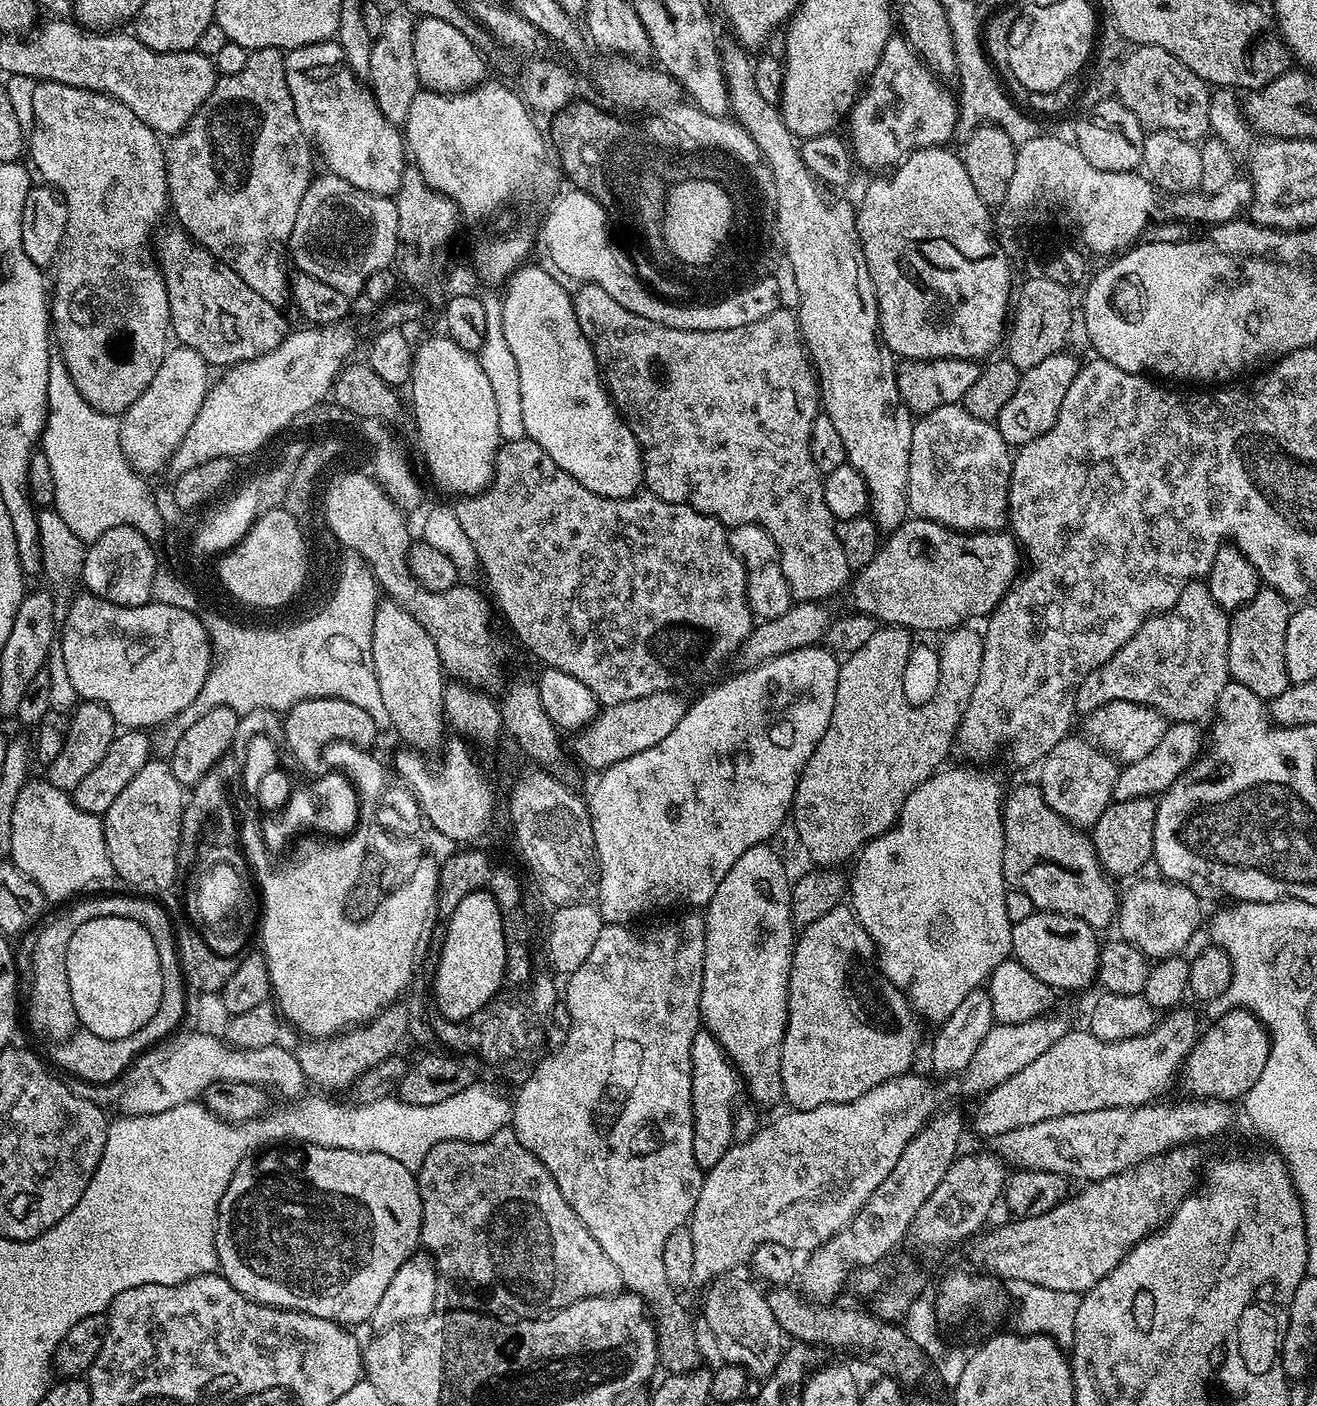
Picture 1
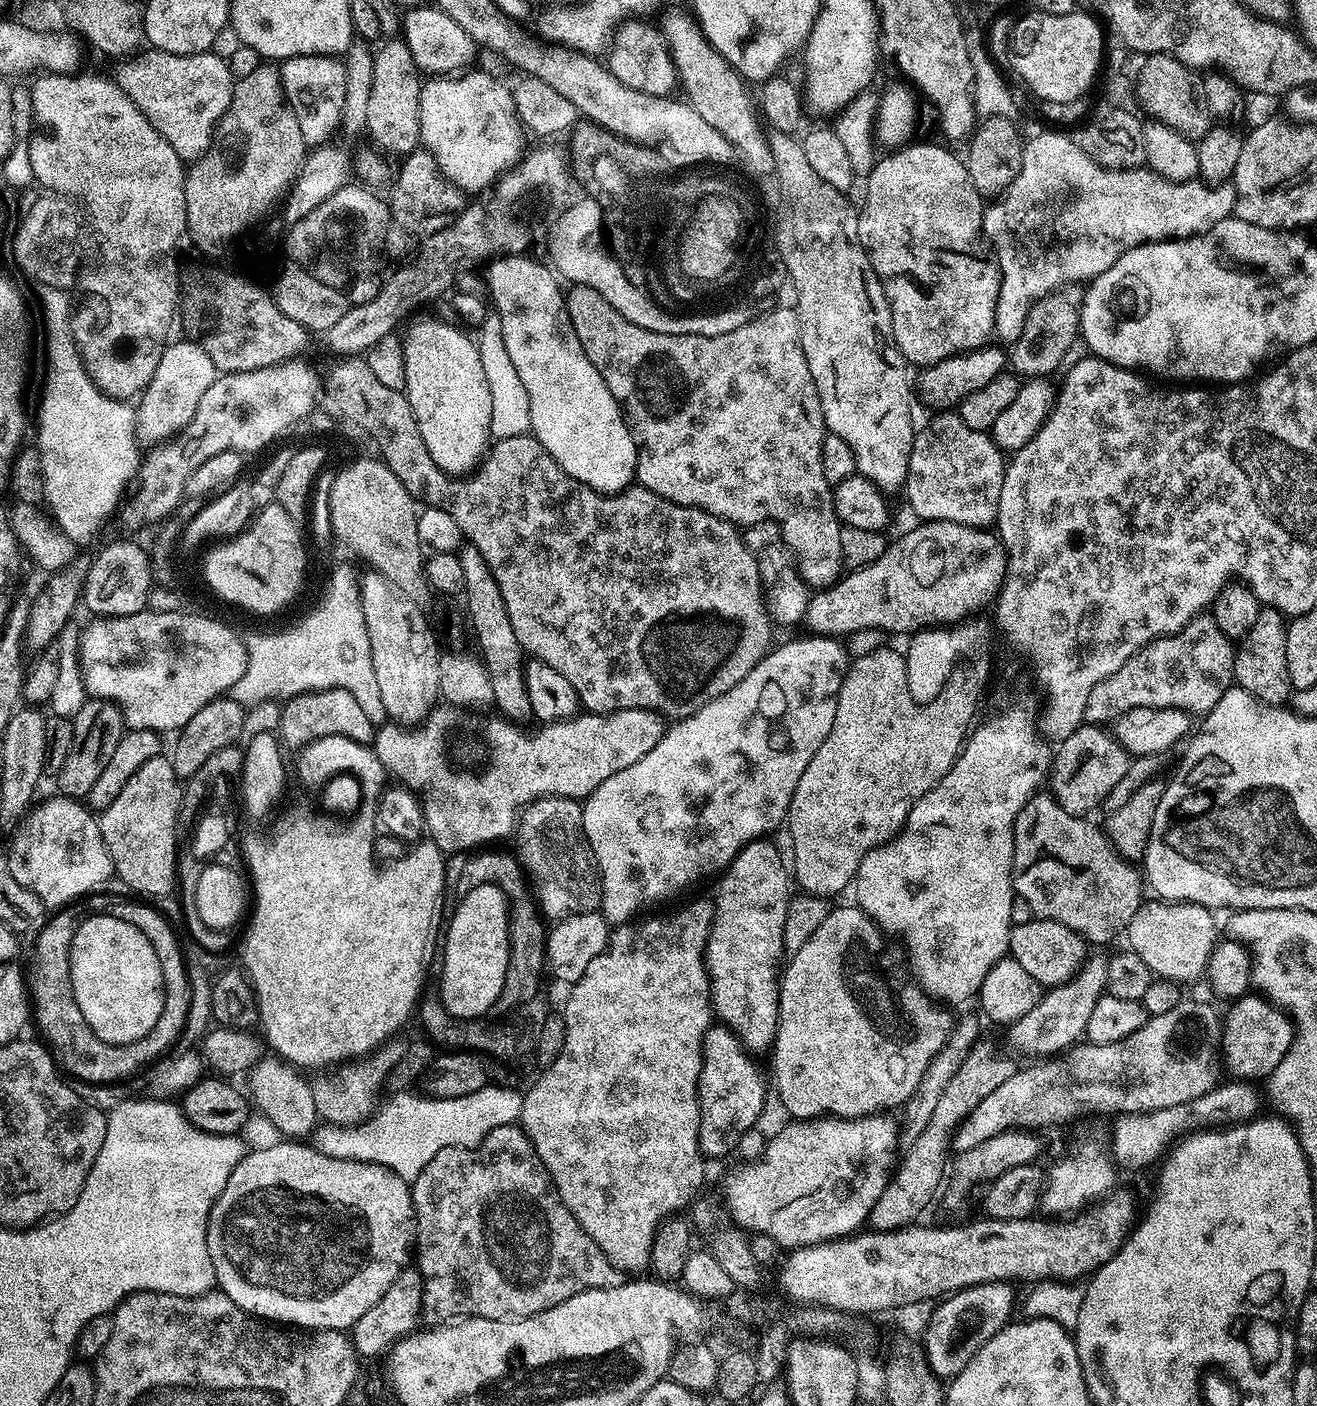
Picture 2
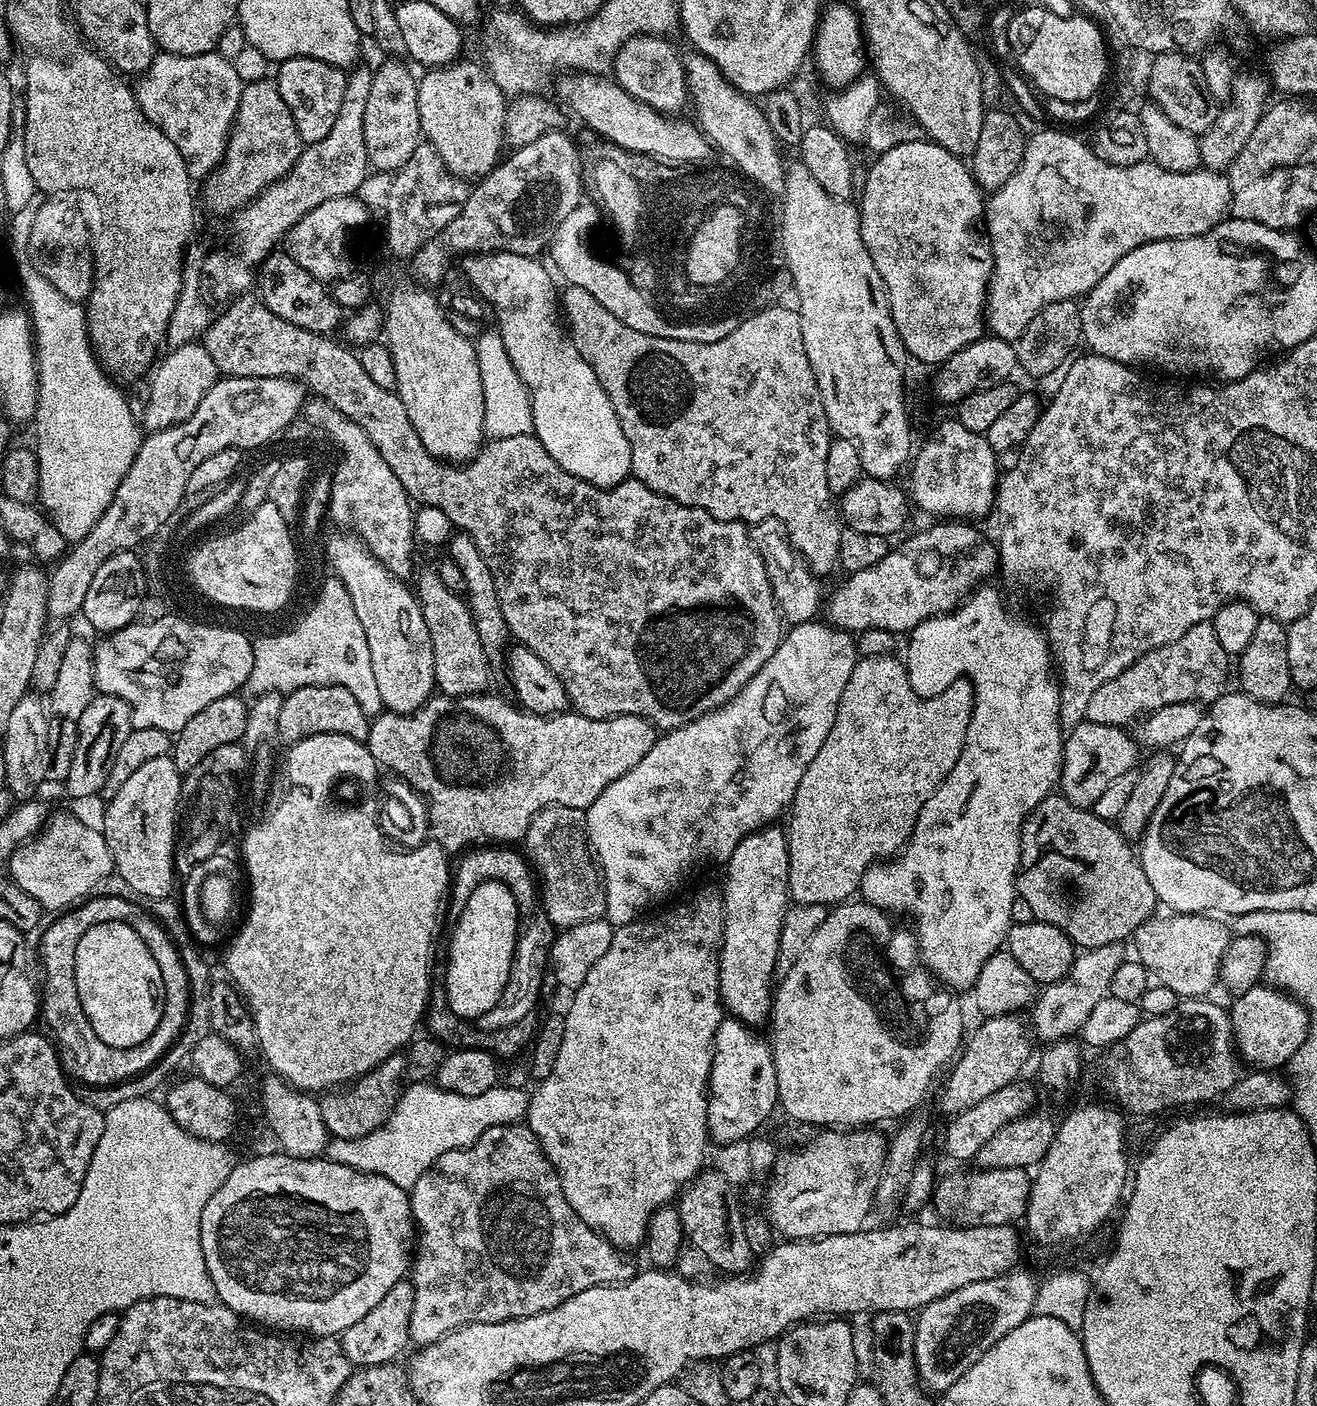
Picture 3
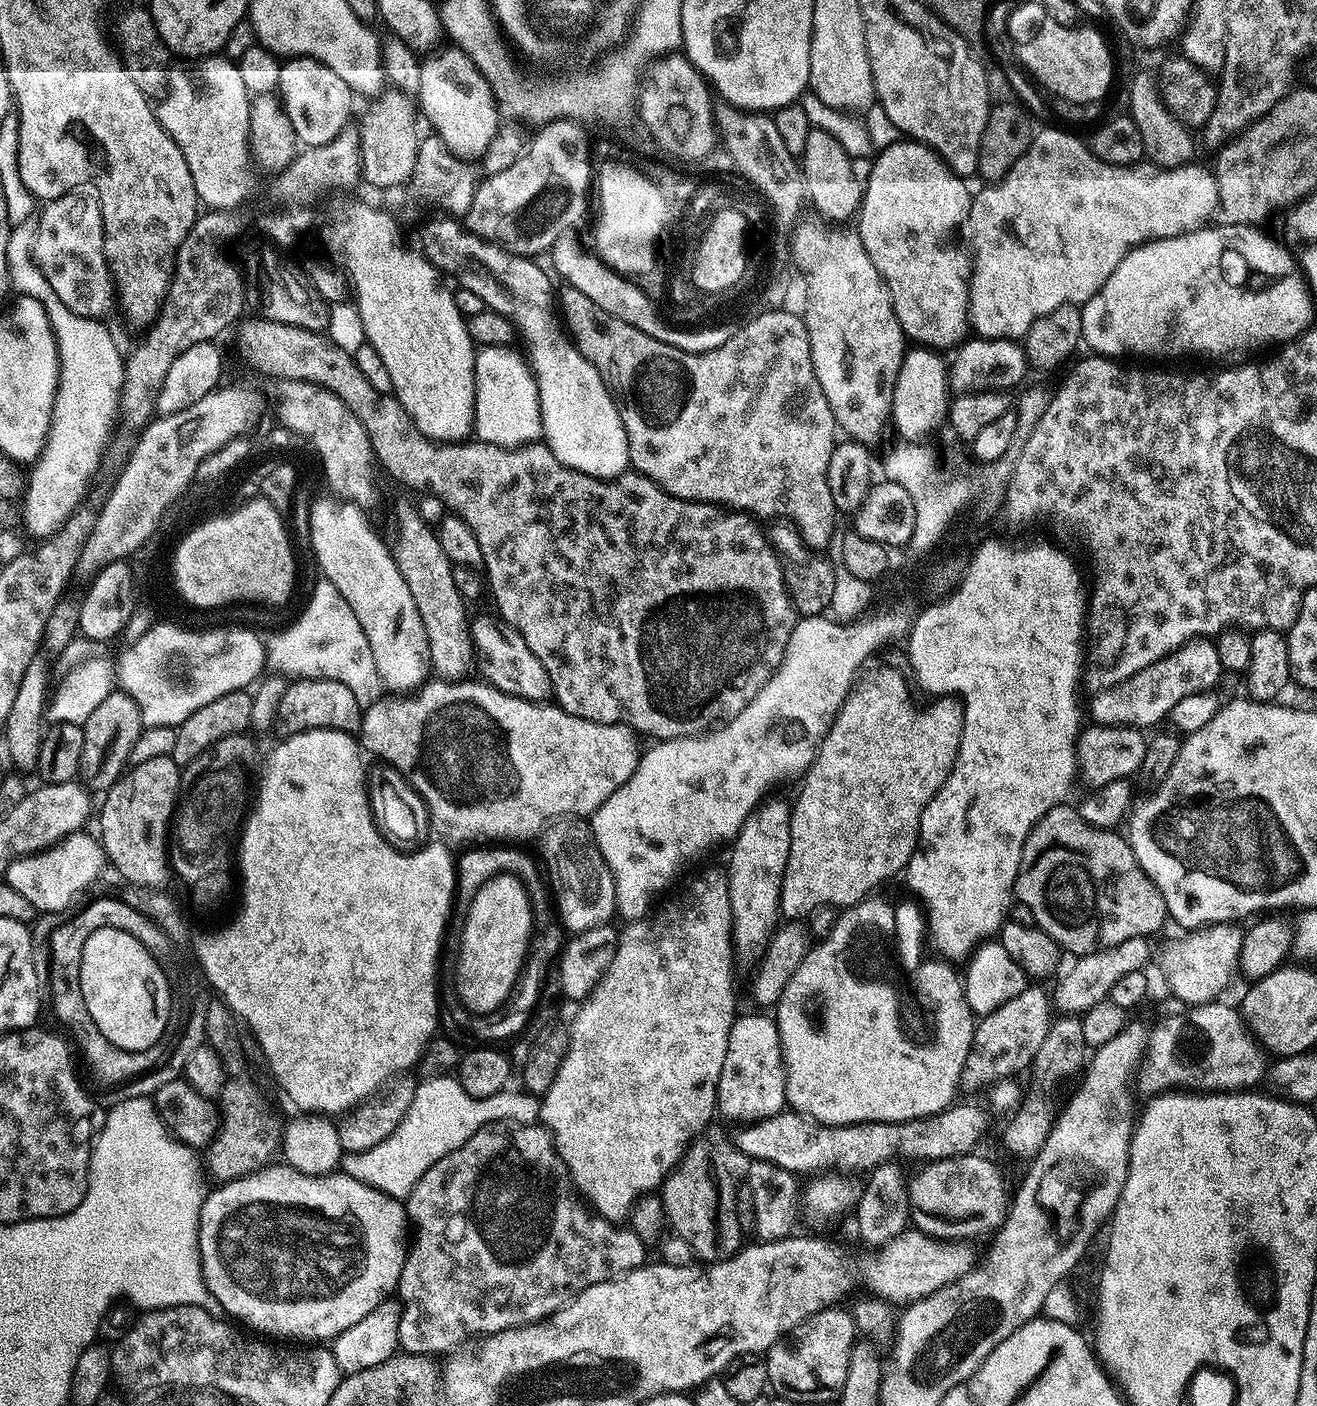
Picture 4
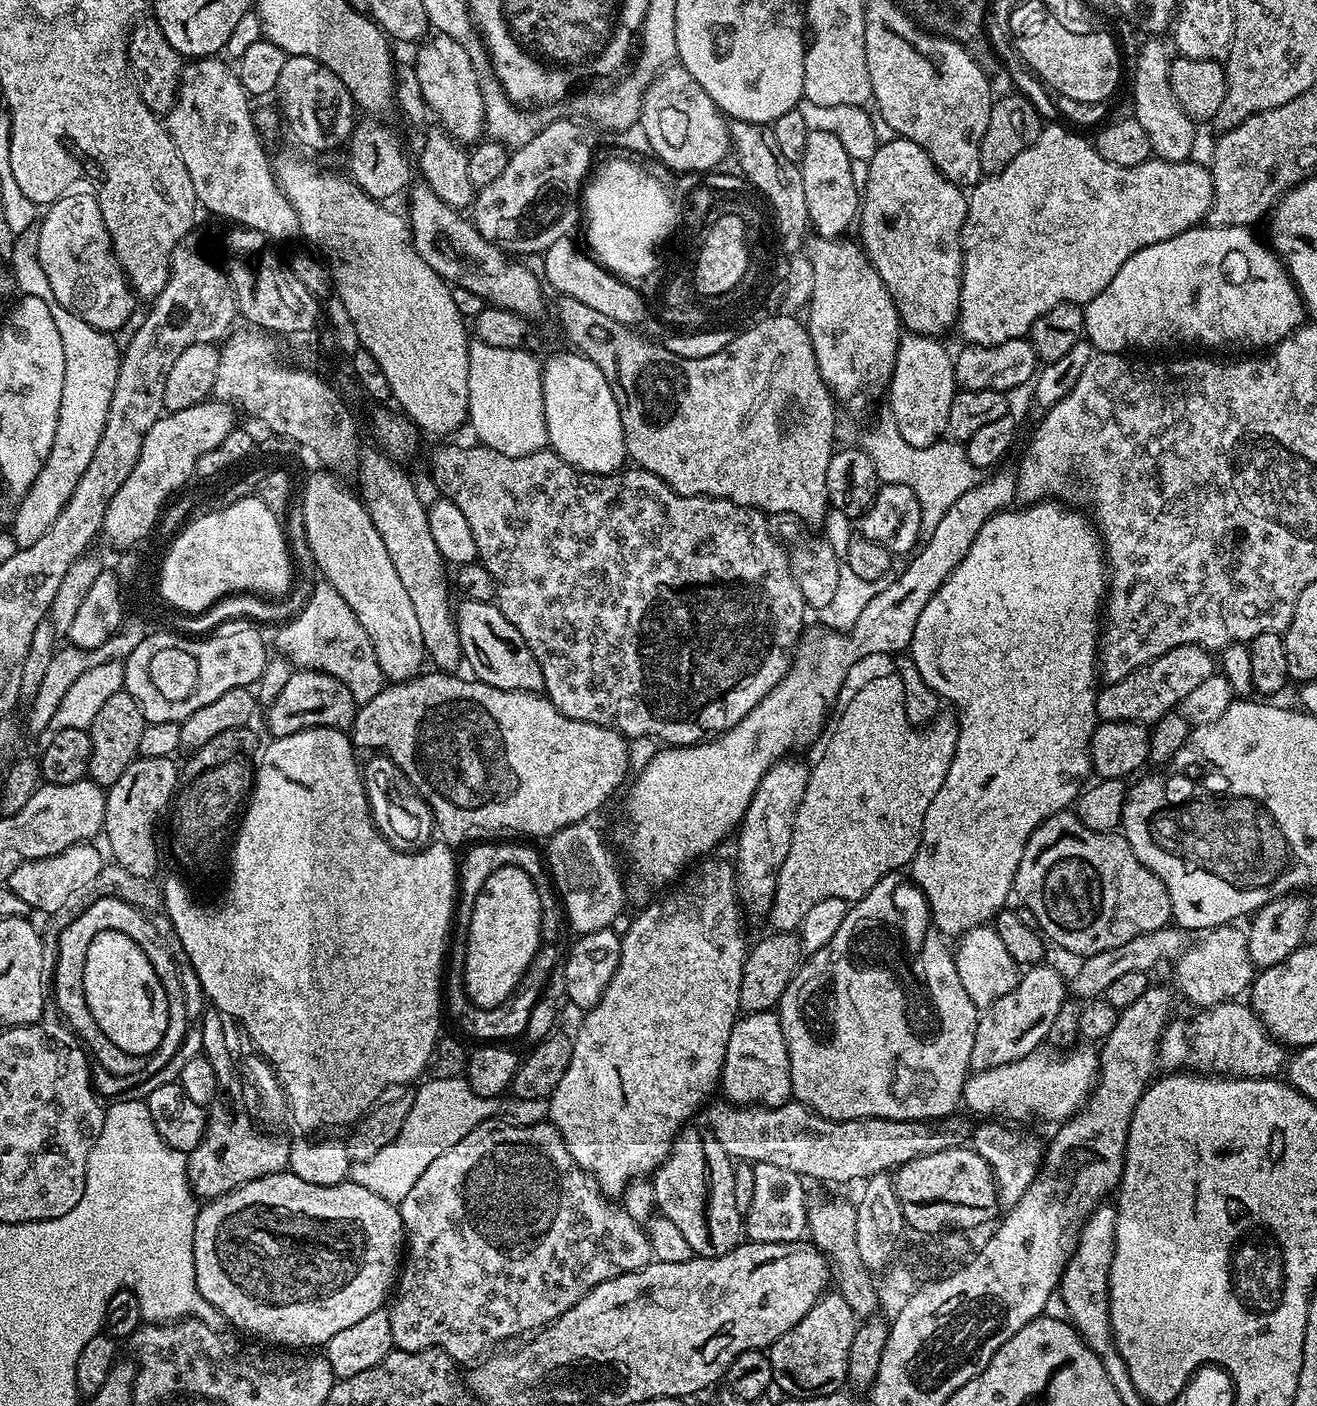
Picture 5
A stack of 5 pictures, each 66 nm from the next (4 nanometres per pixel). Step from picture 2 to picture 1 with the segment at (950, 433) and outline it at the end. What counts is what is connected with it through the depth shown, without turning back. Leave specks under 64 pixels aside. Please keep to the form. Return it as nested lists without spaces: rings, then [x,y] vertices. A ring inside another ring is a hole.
[[[947,404],[919,417],[912,427],[910,448],[909,511],[917,518],[937,521],[964,532],[1001,531],[1008,521],[1012,450],[991,421],[974,418],[964,406]]]

